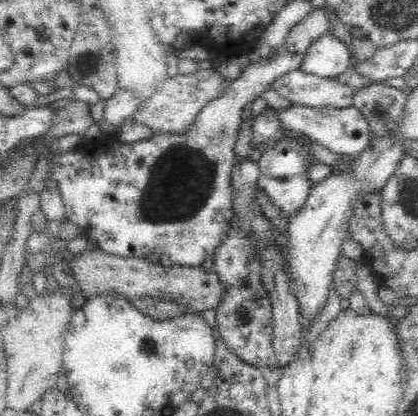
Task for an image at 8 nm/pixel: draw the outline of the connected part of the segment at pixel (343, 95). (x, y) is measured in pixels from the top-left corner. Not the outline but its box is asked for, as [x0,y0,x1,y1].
[271,69,356,108]

